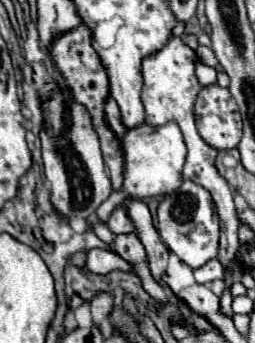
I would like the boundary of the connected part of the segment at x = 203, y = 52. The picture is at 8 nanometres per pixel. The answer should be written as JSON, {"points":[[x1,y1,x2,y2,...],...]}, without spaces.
{"points":[[200,45,196,50,200,62,208,66,216,67,219,64,214,52,210,47]]}

